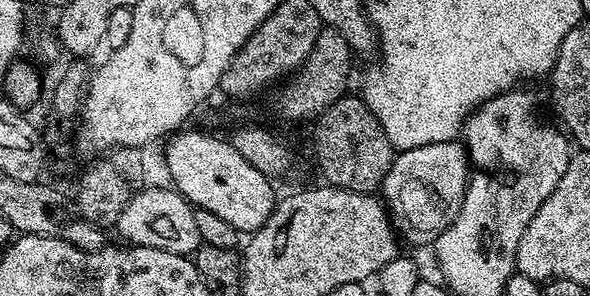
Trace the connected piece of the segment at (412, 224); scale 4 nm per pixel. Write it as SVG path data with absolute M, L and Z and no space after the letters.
M458 141L425 144L412 150L396 153L388 174L383 180L381 198L393 223L394 229L401 235L402 241L411 246L423 246L434 243L441 231L451 225L463 203L469 177L469 155Z

